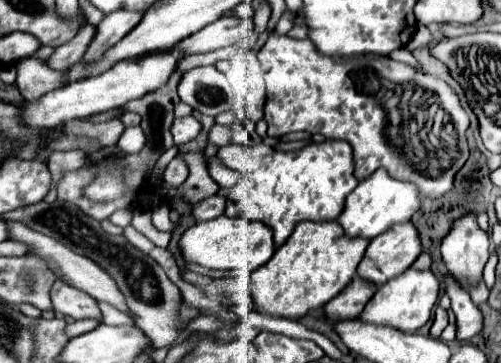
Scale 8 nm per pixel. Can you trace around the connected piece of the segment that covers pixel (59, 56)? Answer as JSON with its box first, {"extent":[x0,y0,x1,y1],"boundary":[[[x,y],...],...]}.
{"extent":[47,23,97,71],"boundary":[[[87,23],[87,25],[73,37],[73,41],[67,41],[65,45],[61,45],[61,47],[55,49],[55,53],[47,59],[49,67],[55,69],[55,71],[65,71],[65,69],[71,67],[73,63],[81,61],[83,55],[85,55],[85,49],[89,47],[89,43],[91,43],[93,37],[95,37],[95,31],[97,31],[95,25],[89,25],[89,23]]]}

